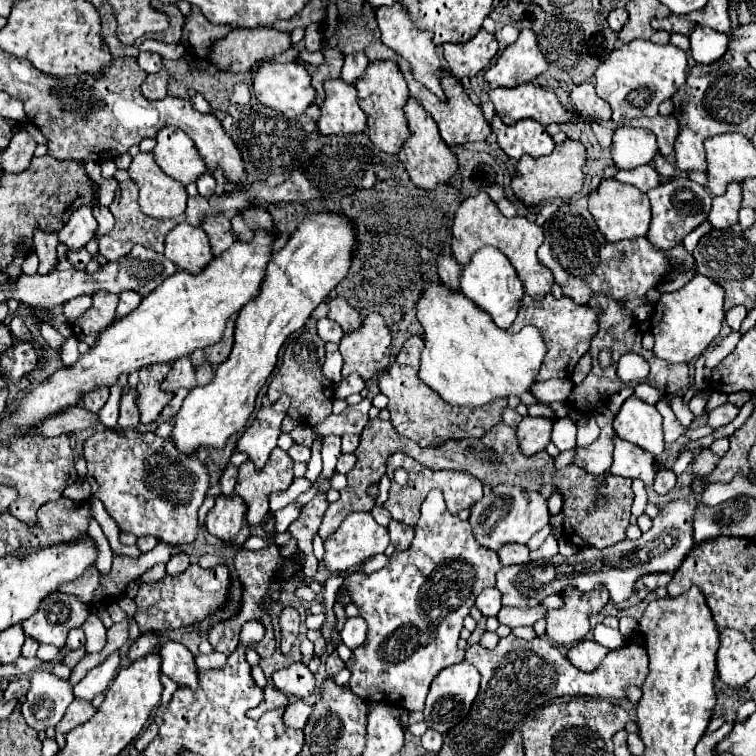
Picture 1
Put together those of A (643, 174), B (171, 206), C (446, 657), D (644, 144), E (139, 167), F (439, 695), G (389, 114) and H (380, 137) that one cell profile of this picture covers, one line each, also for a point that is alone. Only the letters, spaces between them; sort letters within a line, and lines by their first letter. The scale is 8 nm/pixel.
A
B E
C
D
F
G H

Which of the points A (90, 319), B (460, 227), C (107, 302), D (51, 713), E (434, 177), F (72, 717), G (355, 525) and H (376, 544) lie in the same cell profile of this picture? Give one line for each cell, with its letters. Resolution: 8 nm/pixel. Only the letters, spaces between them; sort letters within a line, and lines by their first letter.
A C
B
D
E
F
G H

